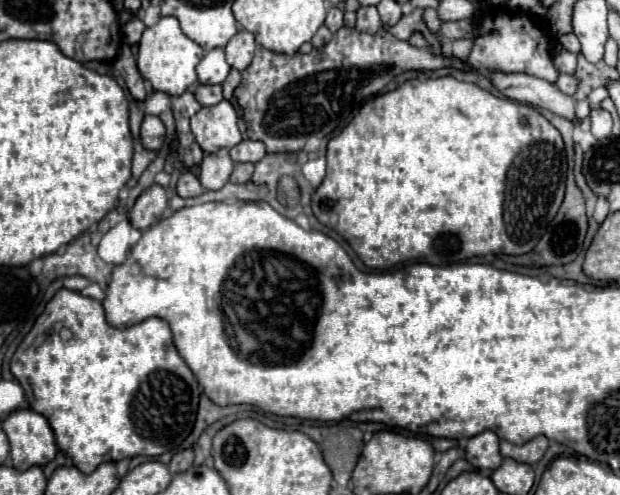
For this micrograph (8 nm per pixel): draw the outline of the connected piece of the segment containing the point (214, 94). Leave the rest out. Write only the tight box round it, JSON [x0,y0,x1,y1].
[194,85,222,107]

